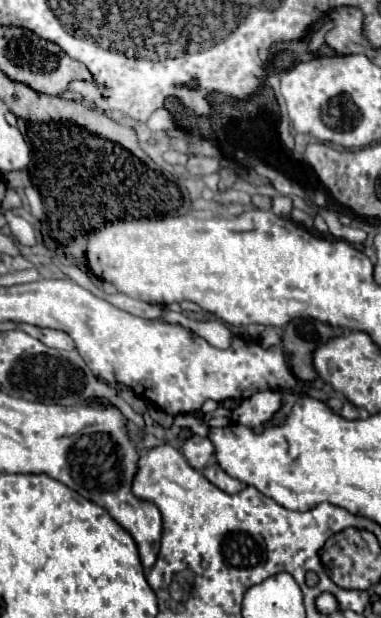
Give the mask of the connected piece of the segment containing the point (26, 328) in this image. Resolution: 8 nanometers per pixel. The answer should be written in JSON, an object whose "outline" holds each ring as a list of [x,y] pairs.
{"outline":[[[17,324],[23,332],[27,332],[29,336],[41,340],[45,346],[49,348],[59,348],[59,350],[73,350],[75,342],[71,340],[71,336],[67,336],[61,330],[51,330],[51,328],[39,328],[39,326],[31,326],[31,324]]]}

